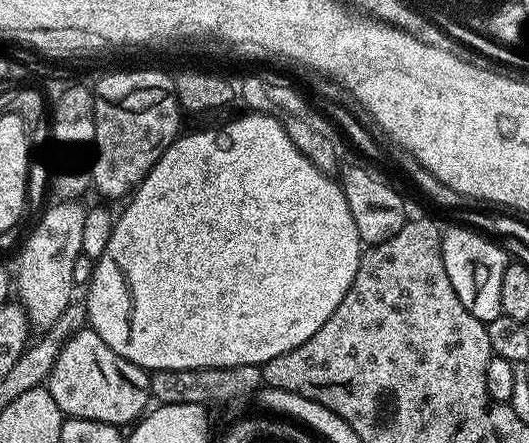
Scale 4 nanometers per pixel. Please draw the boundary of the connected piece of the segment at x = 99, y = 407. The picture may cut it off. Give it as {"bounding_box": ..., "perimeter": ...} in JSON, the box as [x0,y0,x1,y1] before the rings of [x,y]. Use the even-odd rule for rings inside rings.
{"bounding_box":[46,329,152,425],"perimeter":[[[91,329],[79,331],[64,346],[47,377],[46,386],[65,416],[113,425],[135,424],[149,410],[152,399],[149,372],[116,355],[114,349]]]}

